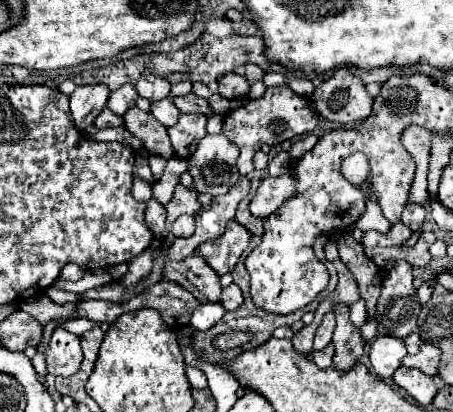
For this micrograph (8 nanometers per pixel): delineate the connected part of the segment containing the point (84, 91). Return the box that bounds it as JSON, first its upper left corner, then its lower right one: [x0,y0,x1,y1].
[70,84,110,130]

